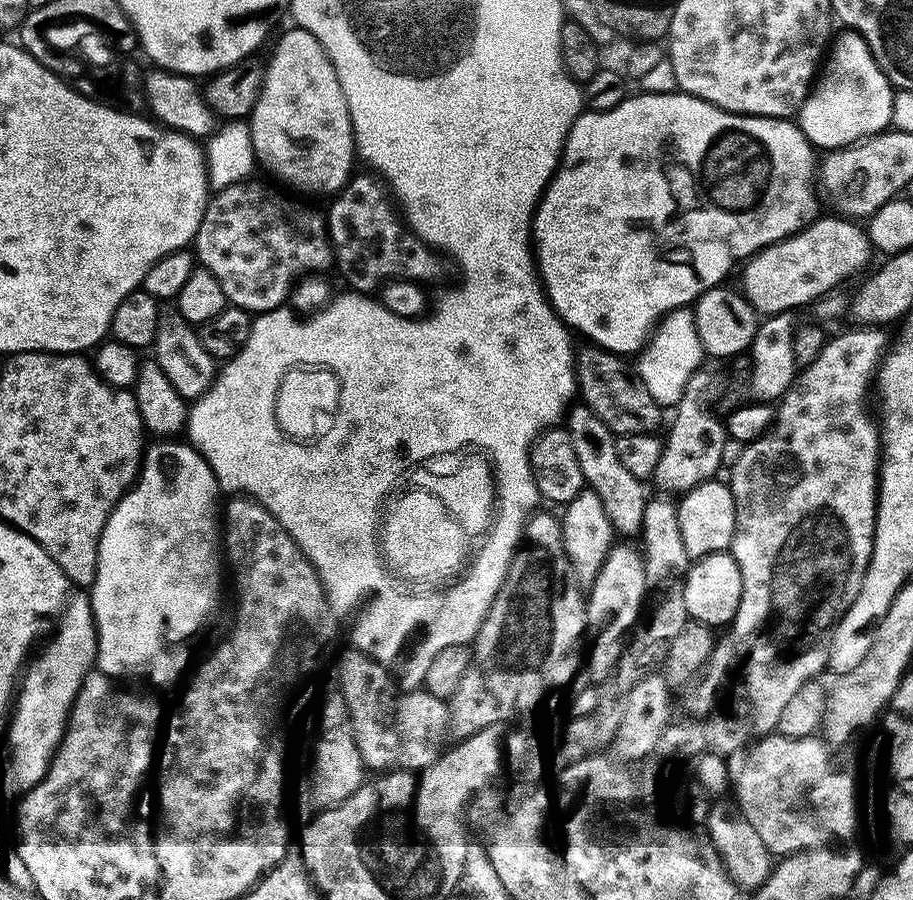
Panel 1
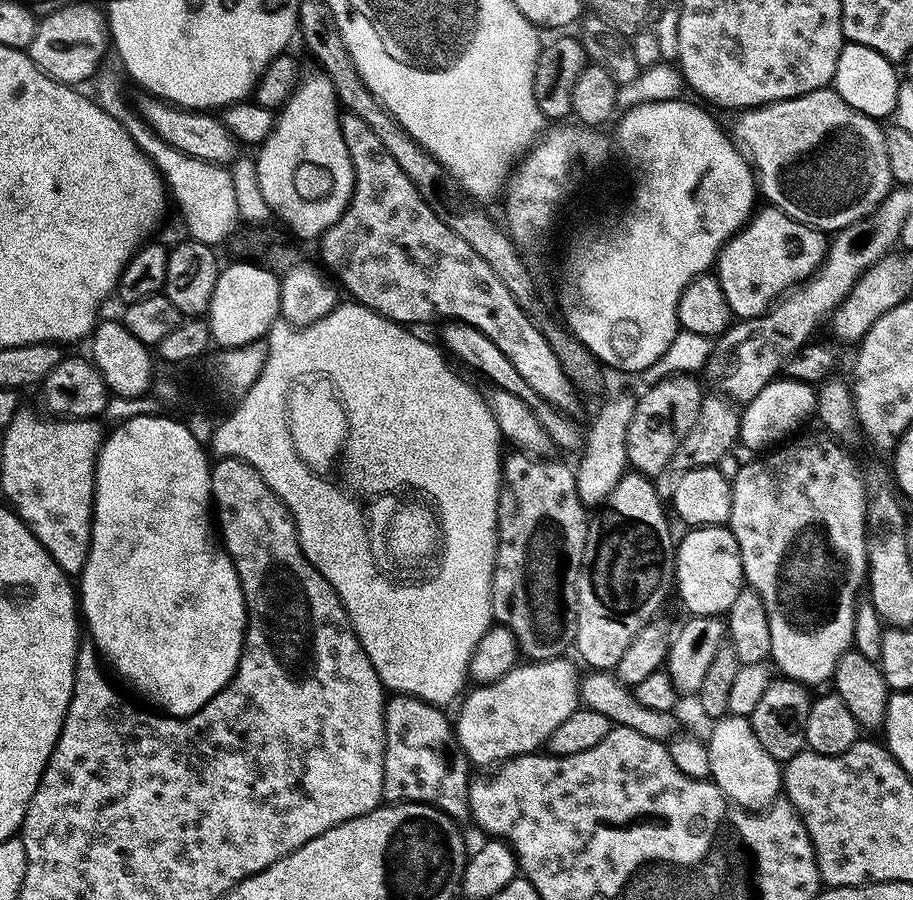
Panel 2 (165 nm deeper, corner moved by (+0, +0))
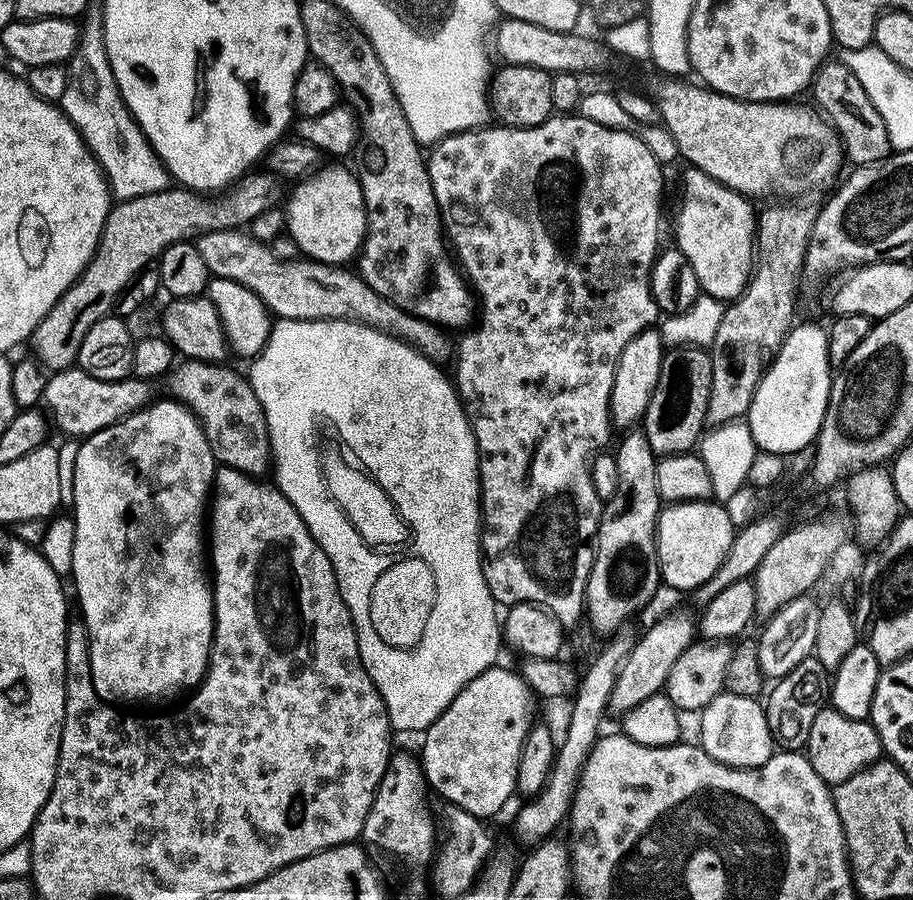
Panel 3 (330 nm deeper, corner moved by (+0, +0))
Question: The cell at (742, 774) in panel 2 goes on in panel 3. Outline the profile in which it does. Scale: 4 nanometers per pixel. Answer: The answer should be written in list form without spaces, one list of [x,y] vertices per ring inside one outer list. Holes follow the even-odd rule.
[[[723,691],[710,706],[699,713],[701,748],[718,762],[731,768],[757,768],[762,766],[774,754],[774,741],[770,734],[770,726],[766,722],[764,705],[757,697],[734,694]]]

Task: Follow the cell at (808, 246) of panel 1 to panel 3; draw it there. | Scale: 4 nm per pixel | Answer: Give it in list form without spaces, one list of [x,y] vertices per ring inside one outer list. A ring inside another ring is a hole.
[[[691,166],[685,169],[684,201],[676,212],[675,247],[694,266],[703,295],[731,302],[743,294],[754,267],[757,209],[752,209],[749,197],[708,177],[702,170]]]

